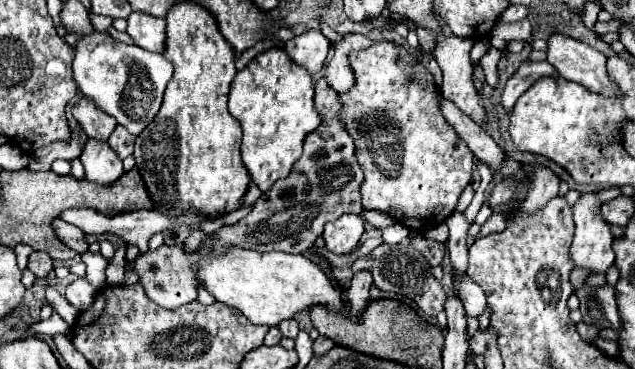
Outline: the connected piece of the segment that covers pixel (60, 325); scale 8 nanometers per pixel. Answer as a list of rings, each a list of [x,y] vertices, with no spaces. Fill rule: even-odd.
[[[52,308],[52,315],[45,320],[44,324],[35,324],[29,327],[27,333],[22,339],[28,339],[36,334],[55,335],[56,333],[66,334],[70,329],[68,324],[58,315],[54,308]]]

